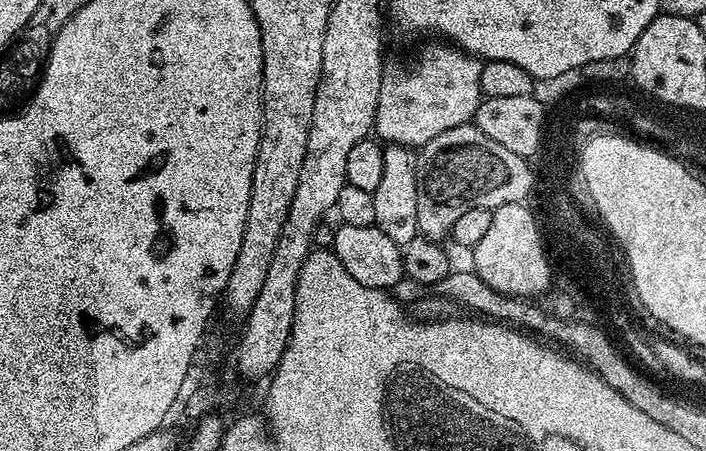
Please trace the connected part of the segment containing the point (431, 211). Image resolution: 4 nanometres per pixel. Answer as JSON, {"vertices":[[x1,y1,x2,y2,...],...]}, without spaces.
{"vertices":[[475,123,454,126,454,130,438,134,438,138,418,152,419,235,437,242,443,241,451,233,454,222,458,222,458,217,466,214,466,210,474,210,474,206,494,209,519,204,529,193,529,183,528,167,506,151,506,146,482,134]]}

